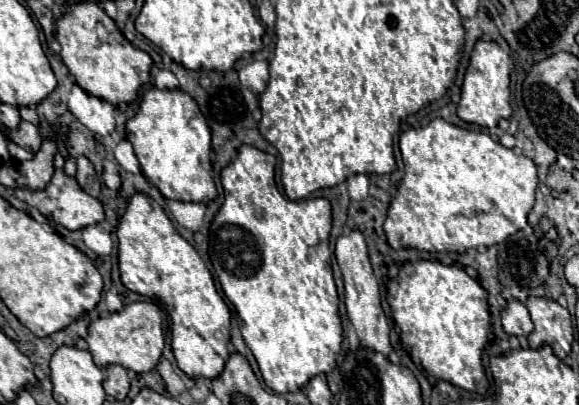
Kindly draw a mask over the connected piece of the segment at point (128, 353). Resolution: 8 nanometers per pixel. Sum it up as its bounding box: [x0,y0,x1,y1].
[87,301,167,373]

